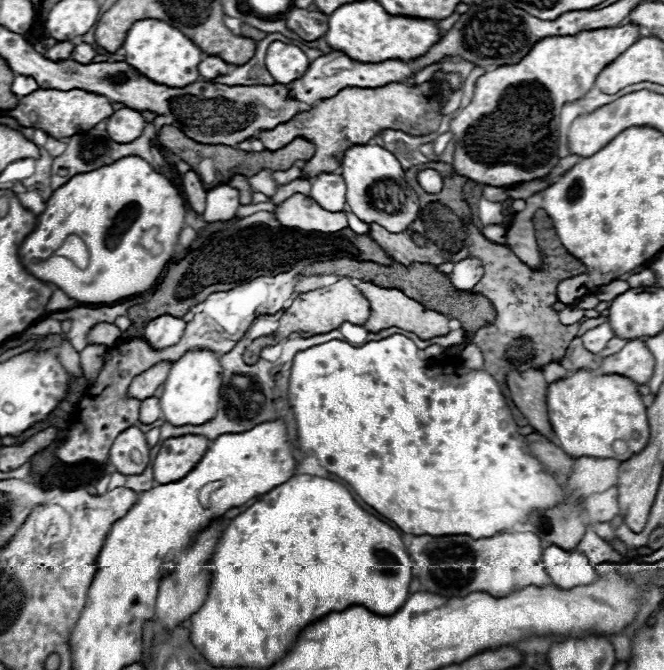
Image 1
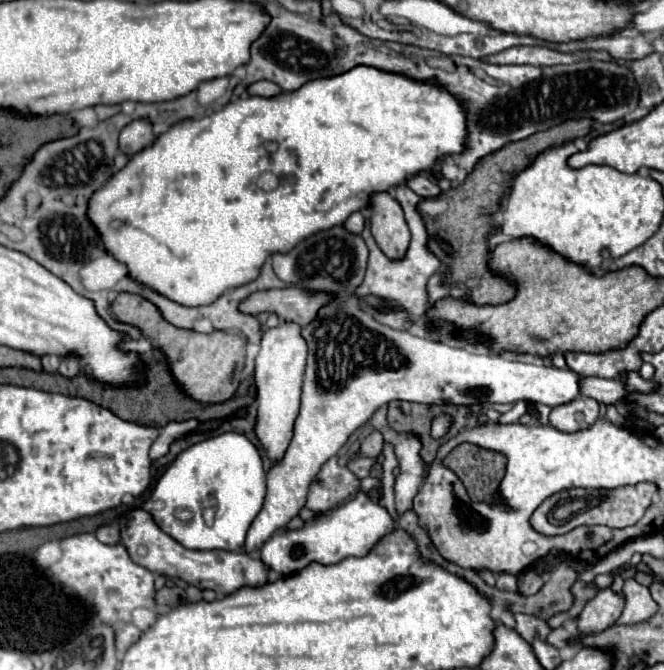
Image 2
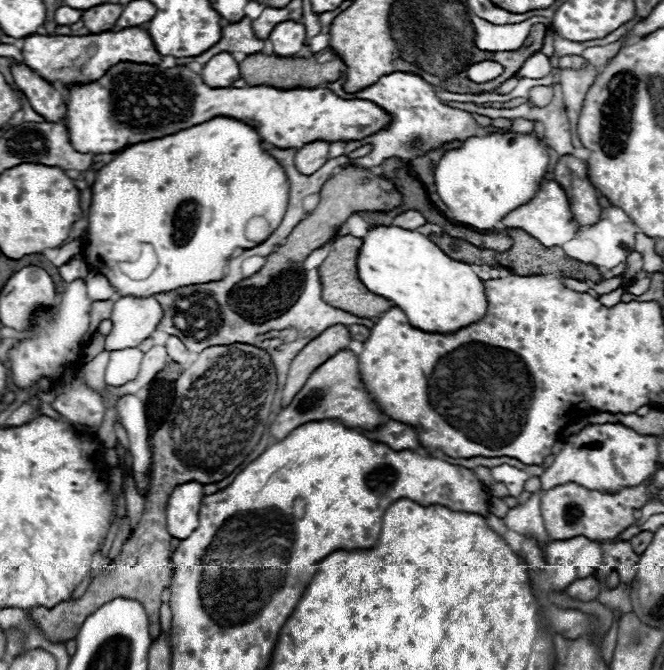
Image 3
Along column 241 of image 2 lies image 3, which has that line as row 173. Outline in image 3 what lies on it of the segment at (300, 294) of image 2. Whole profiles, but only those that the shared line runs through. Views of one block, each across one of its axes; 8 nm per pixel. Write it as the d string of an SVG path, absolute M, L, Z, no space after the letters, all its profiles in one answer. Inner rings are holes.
M316 140L298 148L296 158L294 158L298 172L312 174L314 170L318 170L328 160L328 148L330 148L330 142L326 140Z

